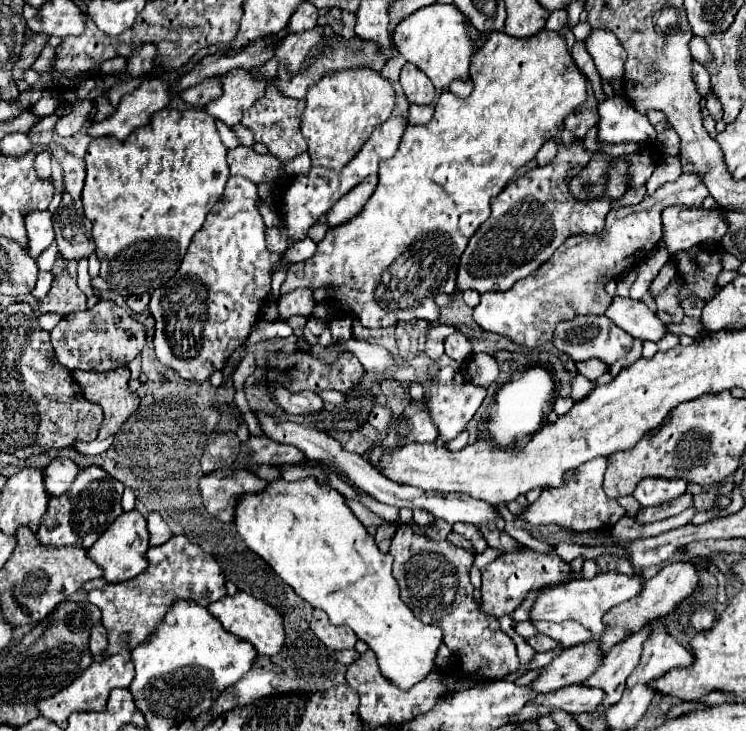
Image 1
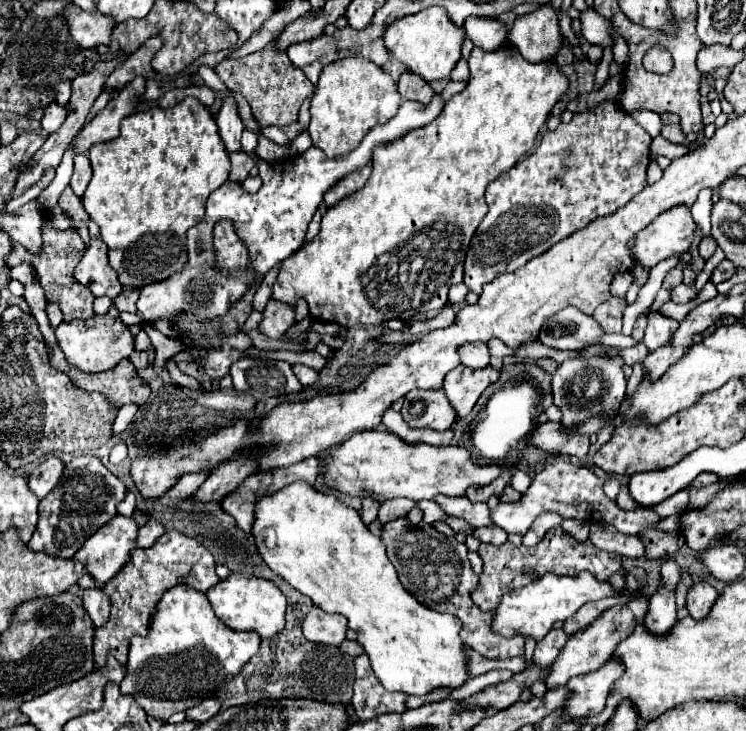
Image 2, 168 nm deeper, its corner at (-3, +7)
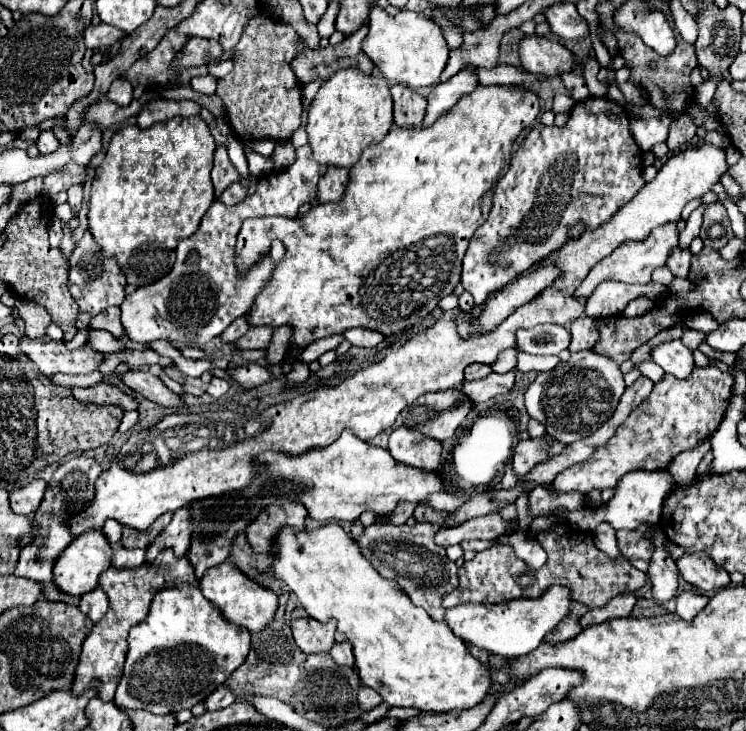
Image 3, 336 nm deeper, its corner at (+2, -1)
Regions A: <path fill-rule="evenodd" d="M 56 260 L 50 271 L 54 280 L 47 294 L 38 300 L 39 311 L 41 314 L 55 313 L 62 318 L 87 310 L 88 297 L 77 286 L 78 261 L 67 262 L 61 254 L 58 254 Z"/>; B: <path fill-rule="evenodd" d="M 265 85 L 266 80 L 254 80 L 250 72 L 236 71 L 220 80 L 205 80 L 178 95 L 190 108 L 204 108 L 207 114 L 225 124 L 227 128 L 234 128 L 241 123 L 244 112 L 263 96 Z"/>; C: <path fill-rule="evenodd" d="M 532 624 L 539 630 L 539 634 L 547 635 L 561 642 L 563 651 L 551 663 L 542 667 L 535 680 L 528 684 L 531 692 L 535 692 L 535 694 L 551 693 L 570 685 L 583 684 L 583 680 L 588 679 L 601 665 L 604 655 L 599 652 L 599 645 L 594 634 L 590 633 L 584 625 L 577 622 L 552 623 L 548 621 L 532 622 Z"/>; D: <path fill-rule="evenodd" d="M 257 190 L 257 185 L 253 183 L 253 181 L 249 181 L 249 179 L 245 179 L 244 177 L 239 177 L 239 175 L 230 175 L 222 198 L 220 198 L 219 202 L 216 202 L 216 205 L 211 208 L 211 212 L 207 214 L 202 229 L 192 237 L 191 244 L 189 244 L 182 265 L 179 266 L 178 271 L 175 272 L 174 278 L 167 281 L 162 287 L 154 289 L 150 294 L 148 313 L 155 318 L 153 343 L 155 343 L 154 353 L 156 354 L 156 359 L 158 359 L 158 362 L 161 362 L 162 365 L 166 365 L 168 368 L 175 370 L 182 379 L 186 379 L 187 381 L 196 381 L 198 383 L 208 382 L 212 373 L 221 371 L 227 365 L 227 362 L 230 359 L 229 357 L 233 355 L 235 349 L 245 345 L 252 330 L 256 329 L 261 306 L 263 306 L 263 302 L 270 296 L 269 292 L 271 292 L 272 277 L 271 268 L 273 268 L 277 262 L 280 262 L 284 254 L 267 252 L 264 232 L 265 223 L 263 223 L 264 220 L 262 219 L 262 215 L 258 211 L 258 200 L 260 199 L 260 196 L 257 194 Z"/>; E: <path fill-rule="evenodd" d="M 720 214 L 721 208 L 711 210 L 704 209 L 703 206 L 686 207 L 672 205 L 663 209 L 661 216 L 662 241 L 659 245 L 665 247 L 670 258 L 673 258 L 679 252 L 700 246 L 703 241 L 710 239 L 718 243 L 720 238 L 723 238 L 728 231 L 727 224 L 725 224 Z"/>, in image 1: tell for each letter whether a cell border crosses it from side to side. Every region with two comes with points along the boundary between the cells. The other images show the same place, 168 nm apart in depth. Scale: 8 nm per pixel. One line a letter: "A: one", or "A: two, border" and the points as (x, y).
A: one
B: two, border (221, 79), (221, 92), (217, 98), (211, 100), (204, 108)
C: two, border (594, 639), (578, 644), (563, 648)
D: one
E: one

